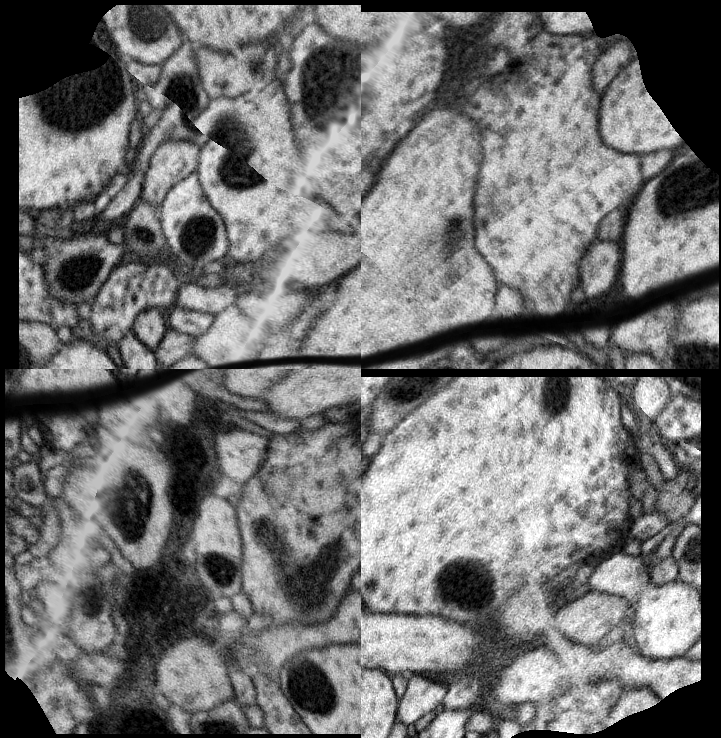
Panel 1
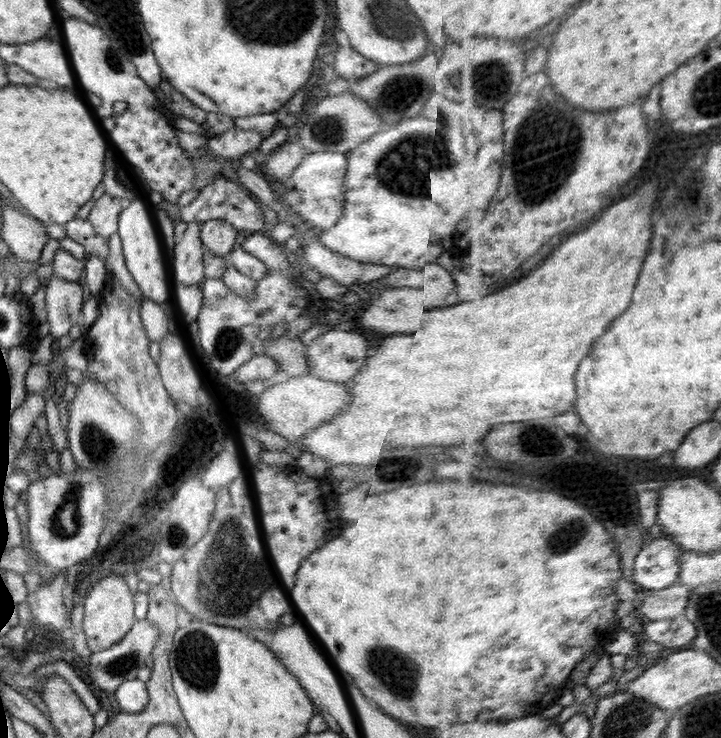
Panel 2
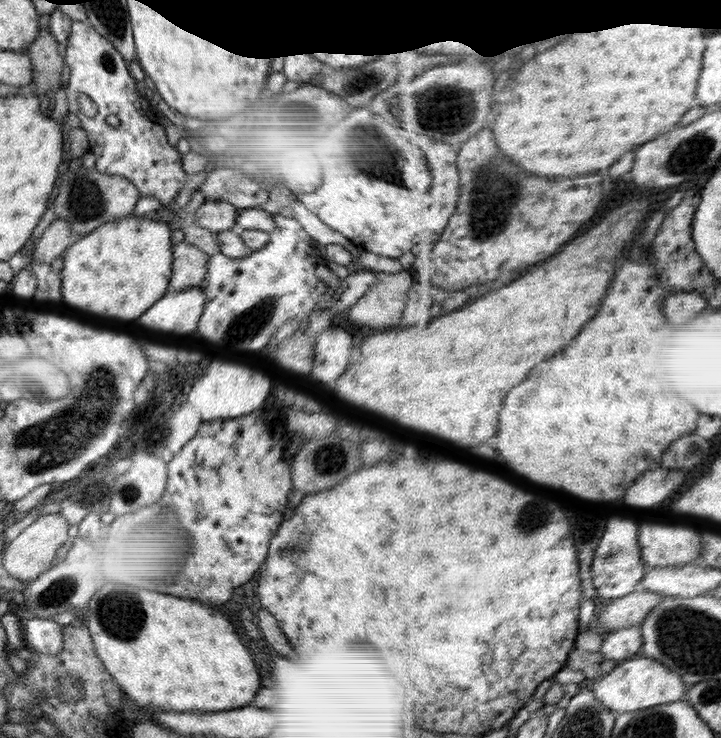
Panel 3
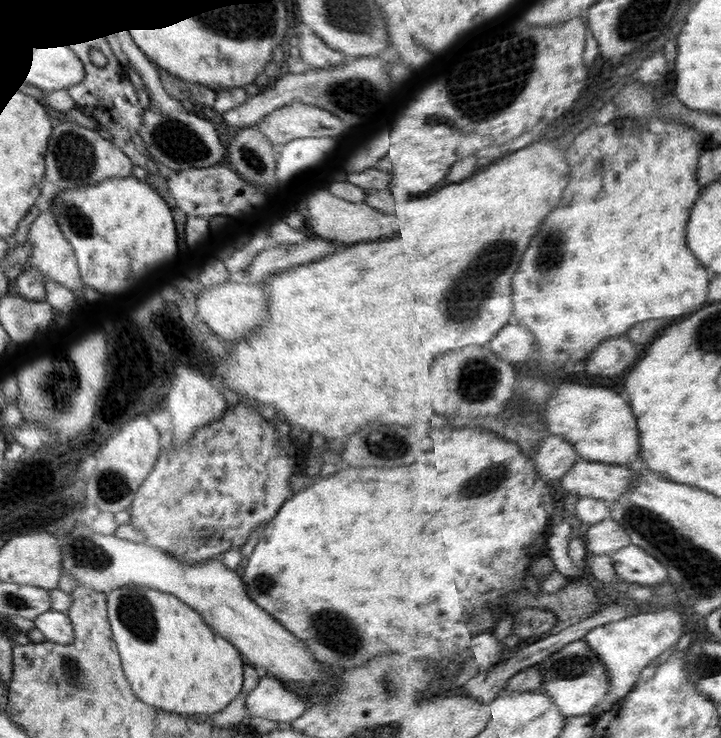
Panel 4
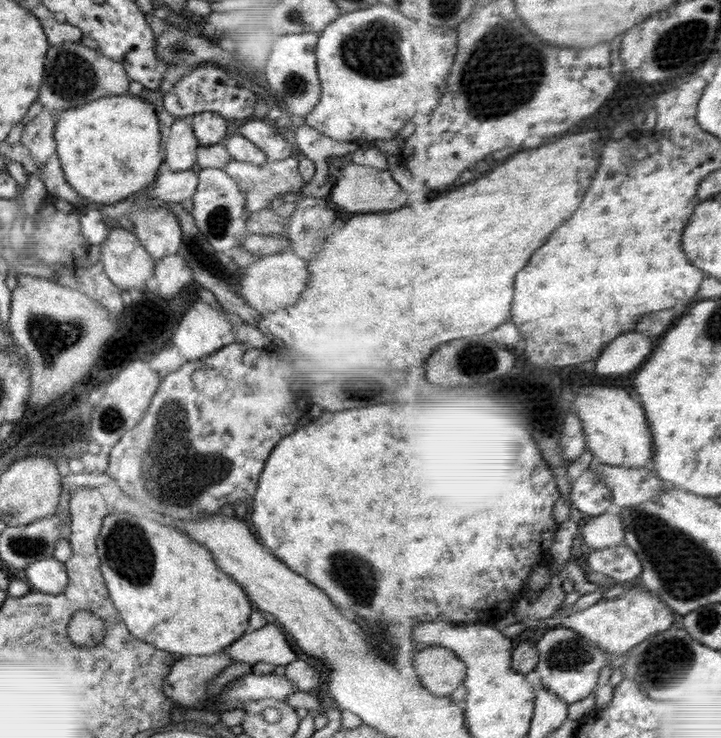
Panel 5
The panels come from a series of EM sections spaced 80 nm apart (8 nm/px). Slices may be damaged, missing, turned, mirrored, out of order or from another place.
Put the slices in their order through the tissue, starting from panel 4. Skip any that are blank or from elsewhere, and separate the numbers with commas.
4, 1, 5, 2, 3

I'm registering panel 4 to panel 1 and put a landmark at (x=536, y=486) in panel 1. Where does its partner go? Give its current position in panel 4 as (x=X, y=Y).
(x=439, y=577)

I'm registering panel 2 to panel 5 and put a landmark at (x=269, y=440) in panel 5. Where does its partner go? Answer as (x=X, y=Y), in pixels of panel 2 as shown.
(x=292, y=555)

